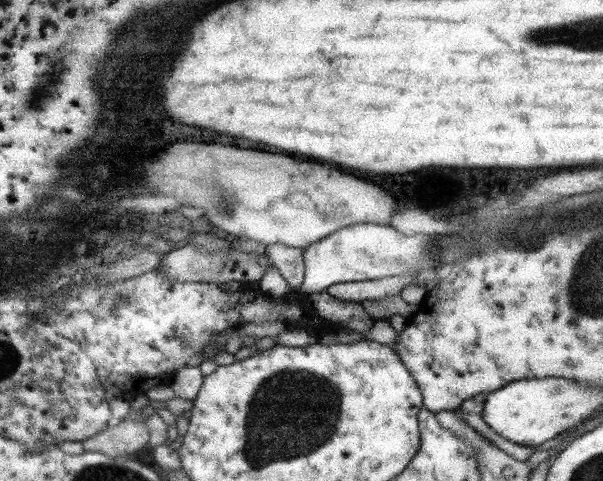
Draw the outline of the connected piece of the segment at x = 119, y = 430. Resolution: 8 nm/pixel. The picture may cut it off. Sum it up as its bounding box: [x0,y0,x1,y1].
[81,419,149,457]

